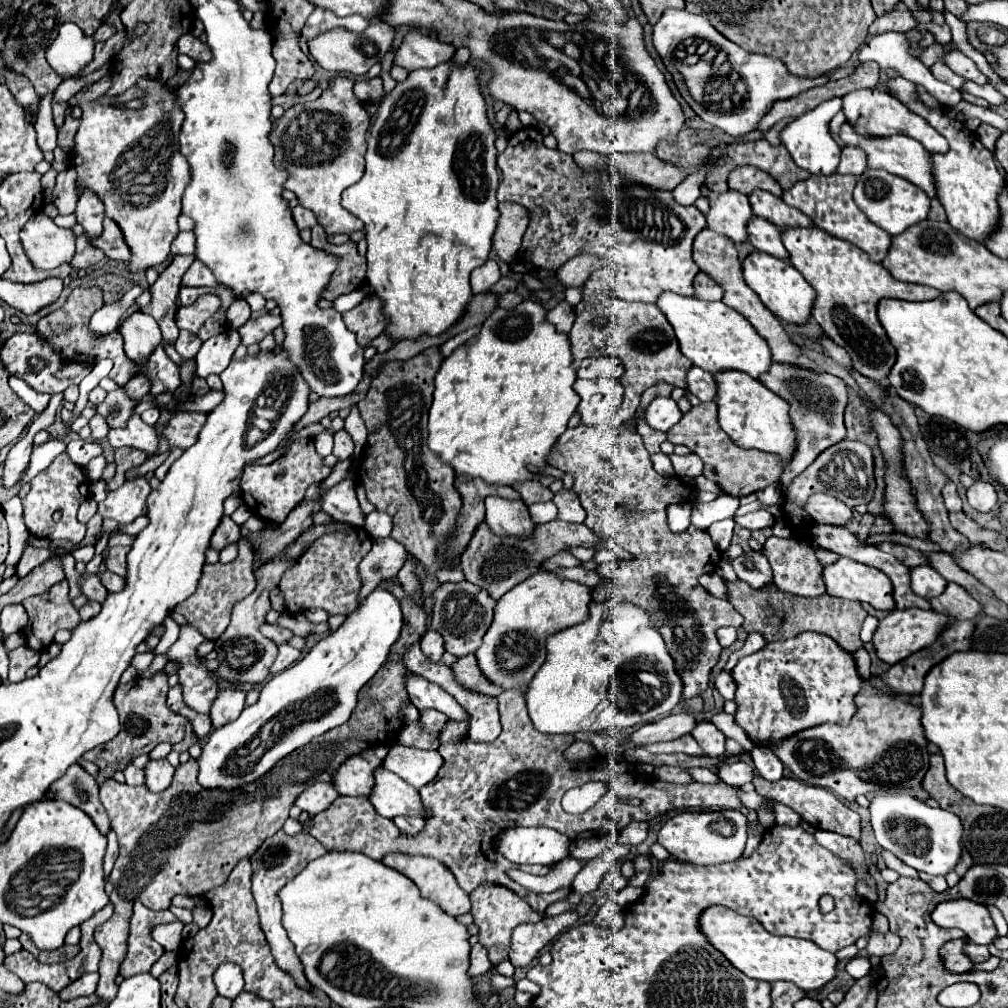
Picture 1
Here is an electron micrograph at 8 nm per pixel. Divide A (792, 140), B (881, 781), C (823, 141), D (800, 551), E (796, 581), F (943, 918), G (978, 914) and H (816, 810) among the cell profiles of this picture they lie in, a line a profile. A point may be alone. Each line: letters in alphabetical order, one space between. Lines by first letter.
A C
B
D E
F G
H

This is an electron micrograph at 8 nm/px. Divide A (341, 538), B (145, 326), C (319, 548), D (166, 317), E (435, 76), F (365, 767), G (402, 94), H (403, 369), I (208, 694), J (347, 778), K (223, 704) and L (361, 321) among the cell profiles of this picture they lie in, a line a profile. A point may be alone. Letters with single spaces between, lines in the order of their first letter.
A C
B
D
E G
F J
H
I
K
L

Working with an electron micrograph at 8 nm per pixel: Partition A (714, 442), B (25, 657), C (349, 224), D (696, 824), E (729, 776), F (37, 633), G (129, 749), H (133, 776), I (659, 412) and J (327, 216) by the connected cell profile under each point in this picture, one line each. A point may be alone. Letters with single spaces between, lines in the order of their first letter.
A
B
C J
D
E
F
G
H
I

